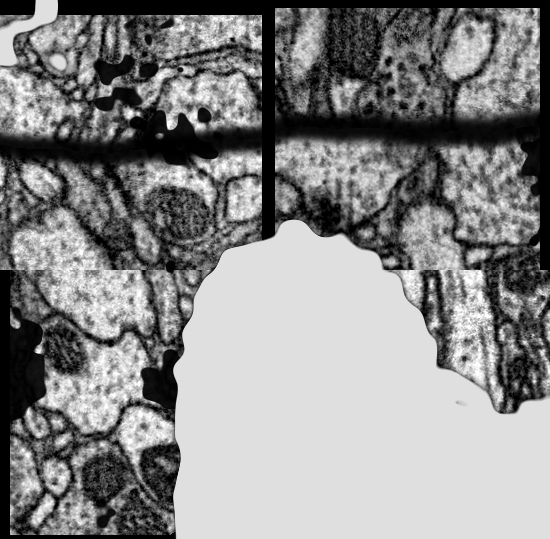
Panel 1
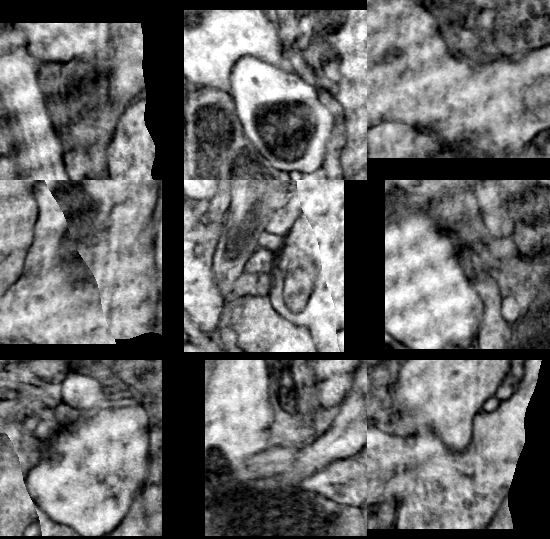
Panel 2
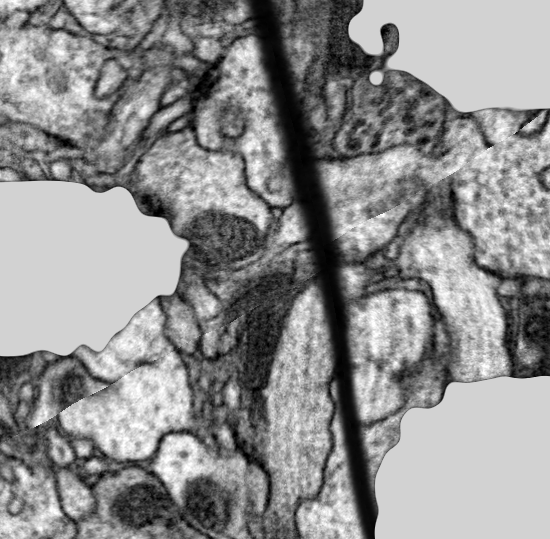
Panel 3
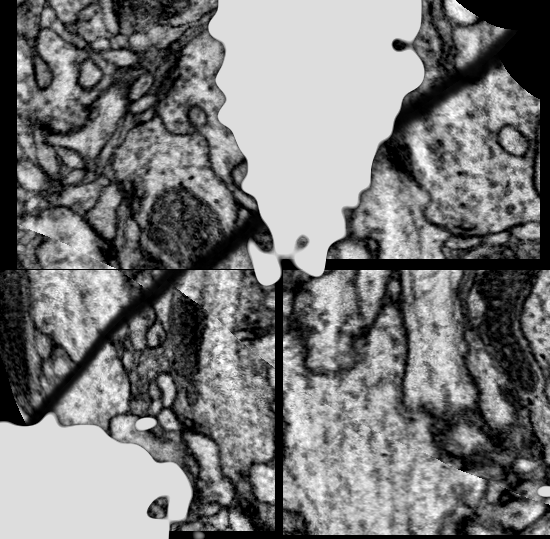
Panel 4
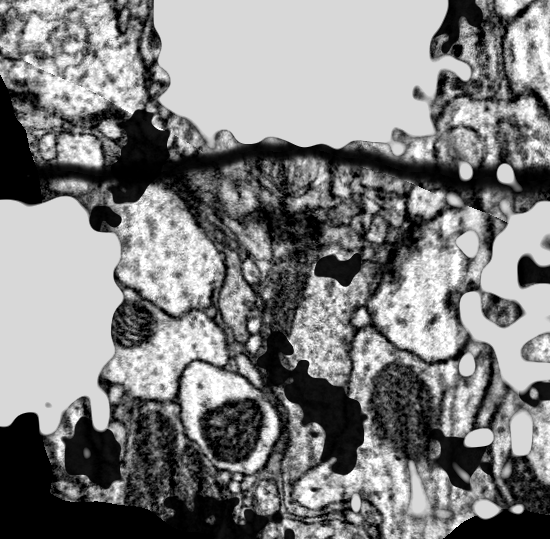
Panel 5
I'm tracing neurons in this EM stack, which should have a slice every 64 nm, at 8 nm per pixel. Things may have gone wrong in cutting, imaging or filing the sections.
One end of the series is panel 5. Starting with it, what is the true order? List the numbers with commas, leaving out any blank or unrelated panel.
5, 2, 1, 3, 4

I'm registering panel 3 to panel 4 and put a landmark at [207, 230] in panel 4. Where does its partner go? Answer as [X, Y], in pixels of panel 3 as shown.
[240, 237]

